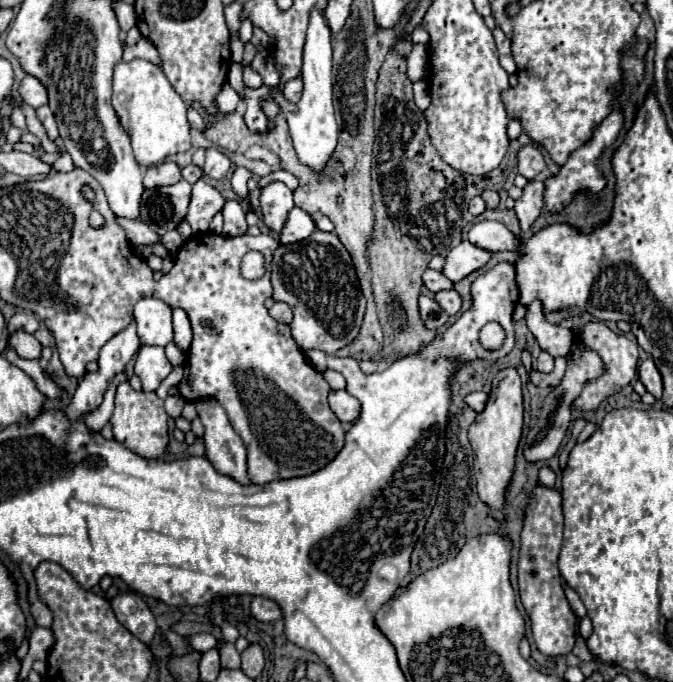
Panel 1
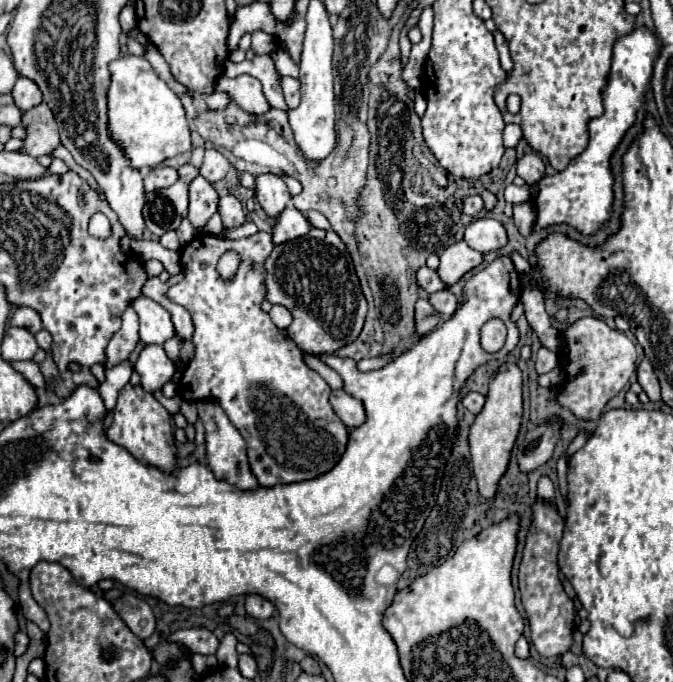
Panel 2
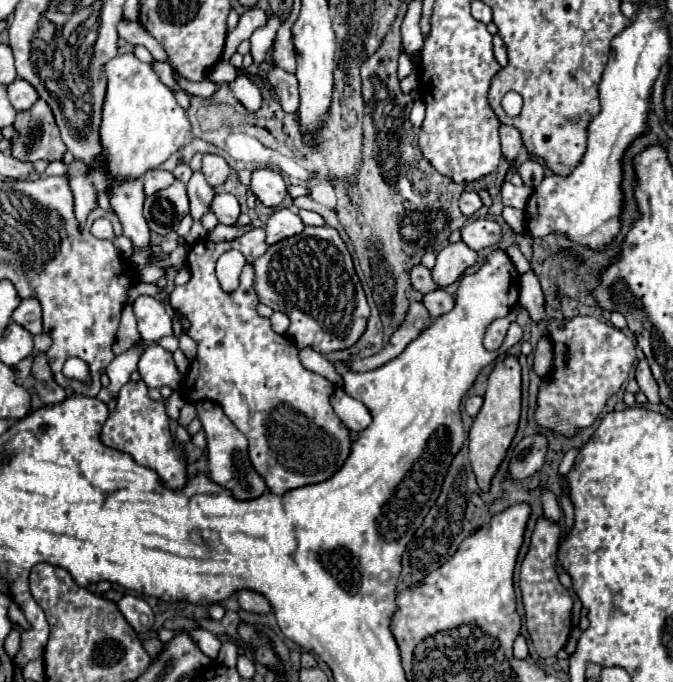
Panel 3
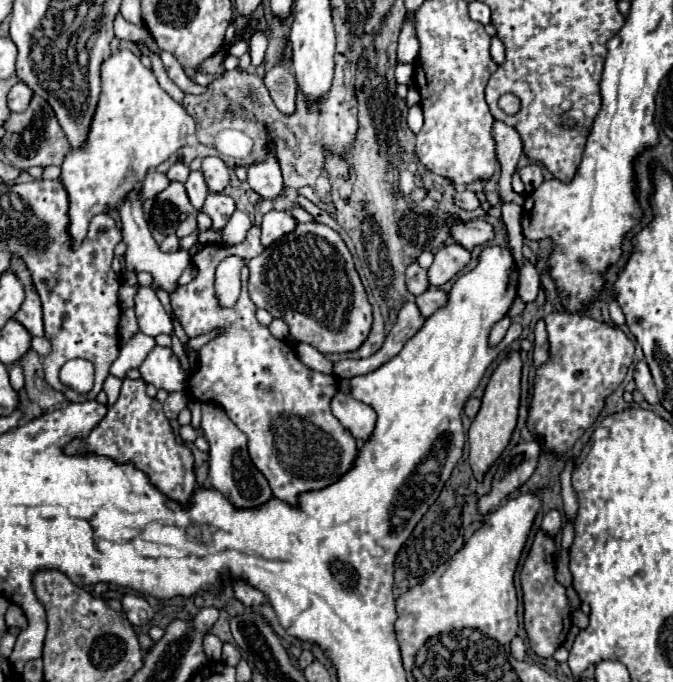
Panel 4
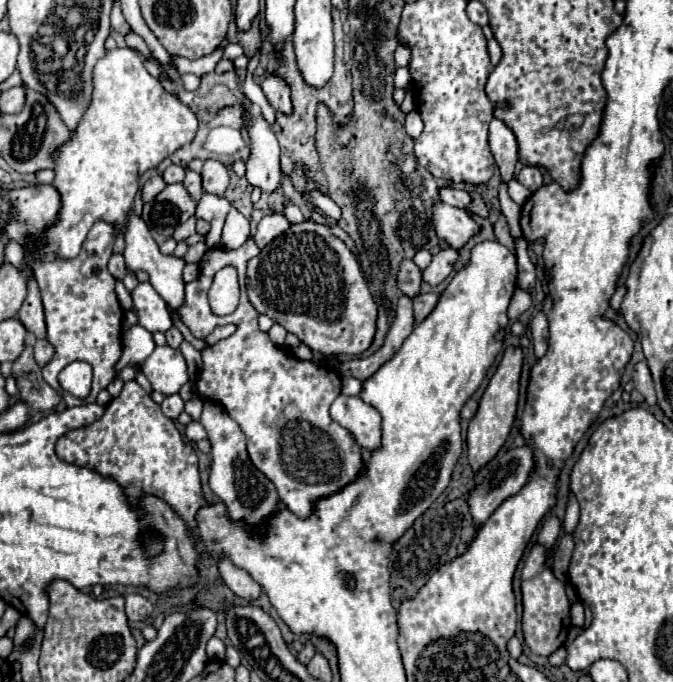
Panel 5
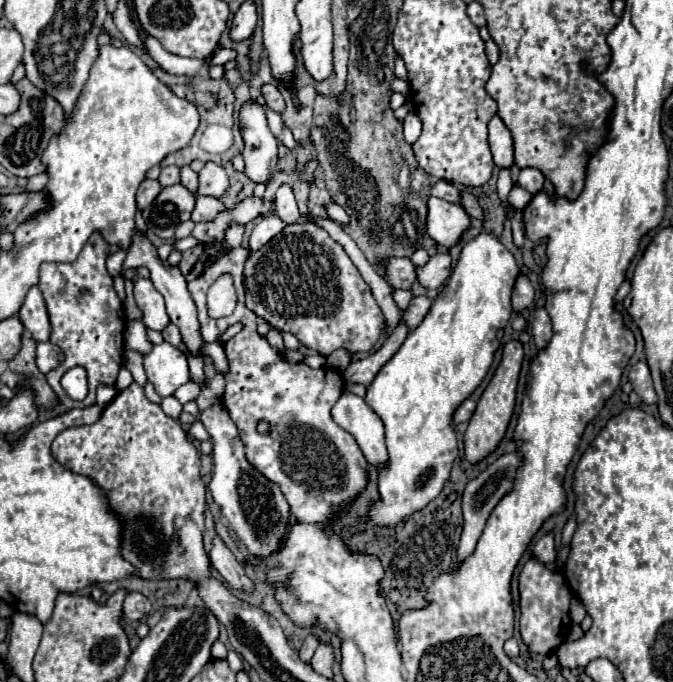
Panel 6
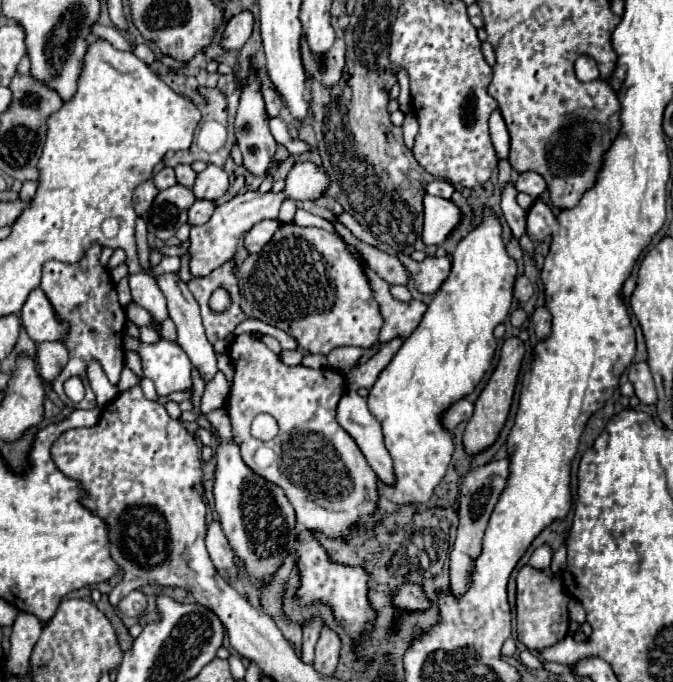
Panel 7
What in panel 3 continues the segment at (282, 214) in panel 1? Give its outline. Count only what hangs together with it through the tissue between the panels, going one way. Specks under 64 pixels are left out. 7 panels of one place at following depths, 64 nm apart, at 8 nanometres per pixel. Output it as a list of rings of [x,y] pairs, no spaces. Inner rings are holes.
[[[270,168],[254,170],[250,188],[266,208],[278,208],[288,196],[288,190],[280,172],[270,170]]]

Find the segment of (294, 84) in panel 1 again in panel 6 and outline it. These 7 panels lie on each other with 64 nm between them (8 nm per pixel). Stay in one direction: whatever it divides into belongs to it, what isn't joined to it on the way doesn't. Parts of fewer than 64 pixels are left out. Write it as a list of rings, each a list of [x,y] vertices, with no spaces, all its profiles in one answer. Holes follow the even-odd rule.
[[[264,84],[264,86],[262,86],[262,94],[264,94],[264,98],[266,98],[266,104],[268,104],[274,112],[282,114],[282,112],[286,110],[286,100],[284,100],[284,96],[282,96],[282,92],[280,92],[278,86],[274,86],[274,84]]]

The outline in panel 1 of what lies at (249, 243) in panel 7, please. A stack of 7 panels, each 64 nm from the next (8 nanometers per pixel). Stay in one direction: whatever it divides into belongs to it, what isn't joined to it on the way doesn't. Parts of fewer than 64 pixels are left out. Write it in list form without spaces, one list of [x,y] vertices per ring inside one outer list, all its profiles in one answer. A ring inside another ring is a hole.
[[[292,208],[292,212],[288,214],[288,224],[284,226],[284,232],[280,234],[280,242],[294,244],[294,242],[310,238],[316,230],[318,228],[308,212],[304,212],[302,208]]]

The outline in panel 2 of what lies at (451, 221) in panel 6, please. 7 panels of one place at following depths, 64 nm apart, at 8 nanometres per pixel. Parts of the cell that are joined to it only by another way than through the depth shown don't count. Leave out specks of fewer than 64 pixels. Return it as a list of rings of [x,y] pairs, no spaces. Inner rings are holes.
[[[494,218],[472,220],[466,226],[464,240],[478,252],[486,252],[486,248],[504,248],[508,244],[508,234],[504,226]]]

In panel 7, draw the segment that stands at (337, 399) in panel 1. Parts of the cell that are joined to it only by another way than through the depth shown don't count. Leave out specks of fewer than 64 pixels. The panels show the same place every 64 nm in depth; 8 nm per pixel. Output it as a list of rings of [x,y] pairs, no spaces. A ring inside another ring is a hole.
[[[348,390],[338,402],[336,420],[354,438],[354,442],[358,444],[378,478],[384,484],[392,484],[392,458],[384,446],[382,426],[368,410],[366,400],[358,396],[354,390]]]

